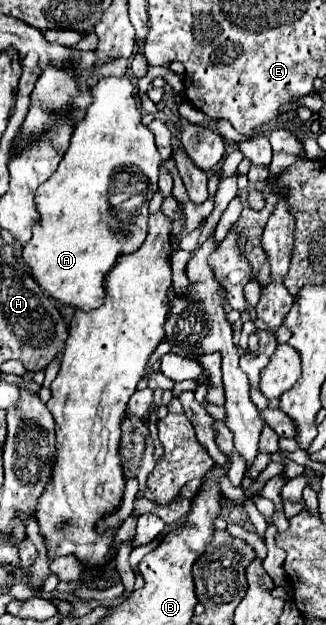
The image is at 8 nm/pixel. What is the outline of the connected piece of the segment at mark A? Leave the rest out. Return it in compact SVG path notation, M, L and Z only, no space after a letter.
M104 77L94 87L90 87L90 93L92 103L88 105L84 119L74 127L72 141L62 163L58 165L56 173L36 191L36 207L40 211L42 223L34 227L32 239L22 249L22 257L32 267L40 287L60 303L82 311L90 311L102 303L104 277L114 267L120 253L132 253L146 239L148 203L144 203L138 211L138 221L130 221L128 225L118 221L110 209L110 183L116 175L116 167L152 167L152 183L158 183L160 167L160 155L152 131L142 125L144 111L134 97L134 85L118 77Z

